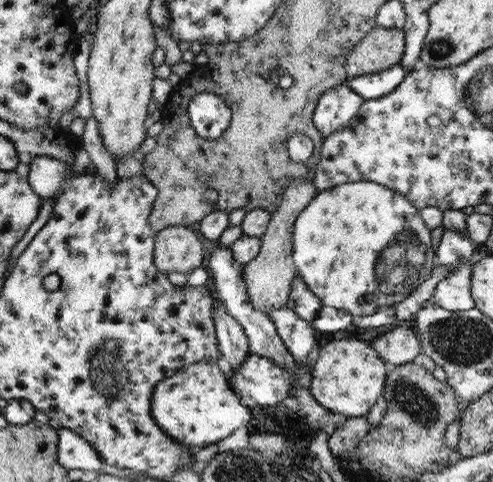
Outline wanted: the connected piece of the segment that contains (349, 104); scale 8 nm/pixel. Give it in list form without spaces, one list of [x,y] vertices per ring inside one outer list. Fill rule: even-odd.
[[[347,84],[323,92],[314,112],[315,127],[324,137],[334,134],[355,118],[364,101],[364,97]]]

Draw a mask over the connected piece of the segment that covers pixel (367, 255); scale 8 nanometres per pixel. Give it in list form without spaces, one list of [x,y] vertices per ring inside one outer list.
[[[360,181],[320,191],[296,220],[294,233],[298,276],[323,306],[350,313],[354,319],[371,316],[381,307],[392,307],[406,299],[434,268],[432,259],[436,251],[431,244],[431,229],[410,200],[386,185]]]

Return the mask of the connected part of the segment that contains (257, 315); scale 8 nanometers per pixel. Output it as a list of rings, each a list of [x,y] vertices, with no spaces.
[[[218,240],[211,242],[214,250],[210,252],[207,268],[212,278],[214,278],[218,298],[224,303],[224,308],[226,308],[224,312],[228,316],[232,316],[243,327],[249,342],[249,352],[269,358],[275,364],[279,364],[282,368],[289,370],[289,372],[295,372],[295,358],[285,347],[280,336],[278,336],[275,325],[271,322],[268,315],[256,311],[254,305],[249,301],[243,277],[244,264],[240,264],[234,260],[231,247],[218,245]]]

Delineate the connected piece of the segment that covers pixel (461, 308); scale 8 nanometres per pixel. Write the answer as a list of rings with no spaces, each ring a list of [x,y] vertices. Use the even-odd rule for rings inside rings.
[[[472,264],[460,265],[442,279],[430,298],[449,311],[465,312],[475,307],[471,295]]]

